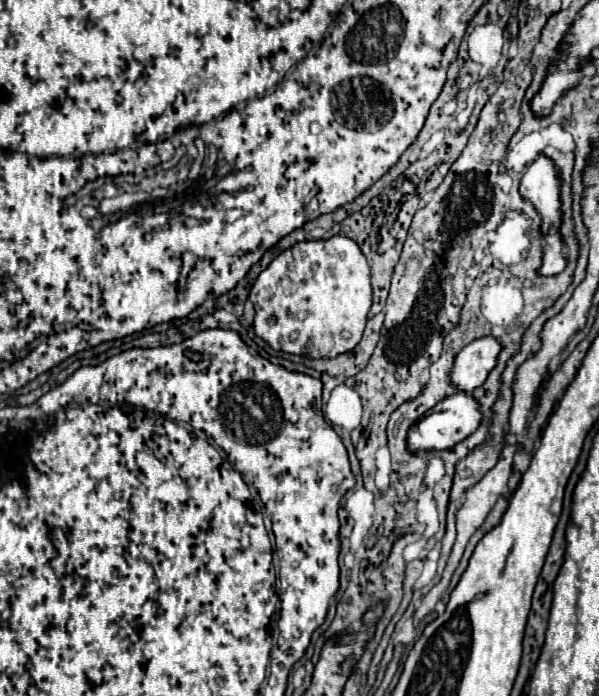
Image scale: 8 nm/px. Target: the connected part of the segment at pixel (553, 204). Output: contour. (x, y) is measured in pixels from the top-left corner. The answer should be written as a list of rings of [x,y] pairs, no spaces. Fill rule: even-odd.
[[[540,154],[532,166],[526,170],[526,174],[522,176],[522,184],[520,184],[520,194],[530,200],[536,210],[542,214],[542,234],[546,240],[544,246],[544,266],[540,268],[542,276],[554,276],[560,274],[566,268],[566,256],[562,252],[564,248],[564,238],[560,234],[560,224],[562,224],[562,202],[560,202],[560,186],[562,186],[562,176],[558,166],[554,164],[554,160],[550,160],[546,154]],[[530,190],[530,194],[528,194]]]

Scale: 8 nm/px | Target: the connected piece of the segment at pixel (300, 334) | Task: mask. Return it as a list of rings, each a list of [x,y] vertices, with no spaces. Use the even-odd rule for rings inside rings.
[[[346,236],[310,242],[304,240],[280,252],[256,278],[256,284],[250,290],[250,302],[256,308],[254,332],[274,350],[302,354],[308,358],[334,358],[350,352],[362,338],[368,310],[372,306],[370,268],[358,244]]]

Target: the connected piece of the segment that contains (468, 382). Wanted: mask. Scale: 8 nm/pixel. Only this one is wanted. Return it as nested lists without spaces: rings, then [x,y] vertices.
[[[494,336],[478,338],[464,346],[454,360],[452,384],[464,392],[472,392],[476,386],[482,386],[488,374],[496,368],[500,352],[502,342]]]

